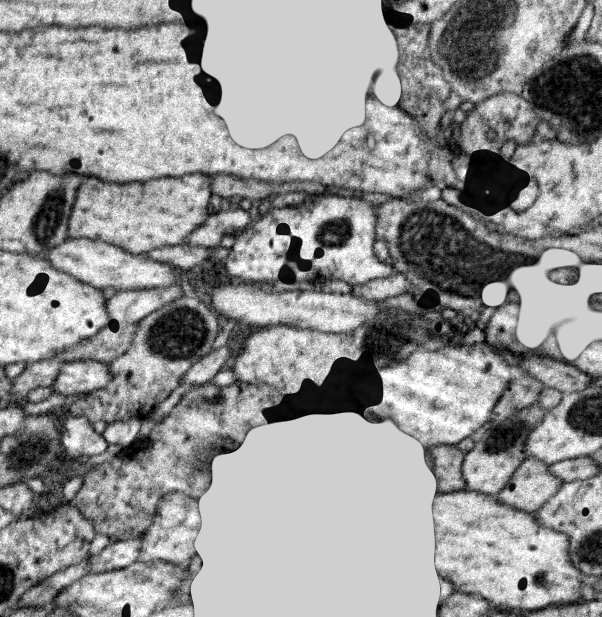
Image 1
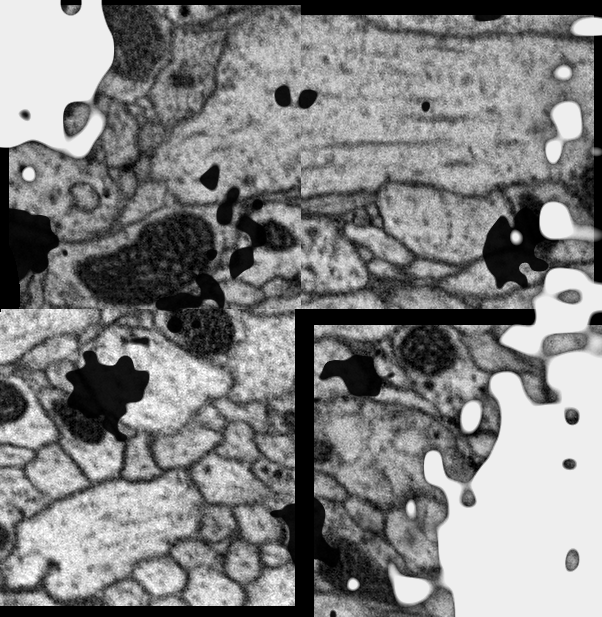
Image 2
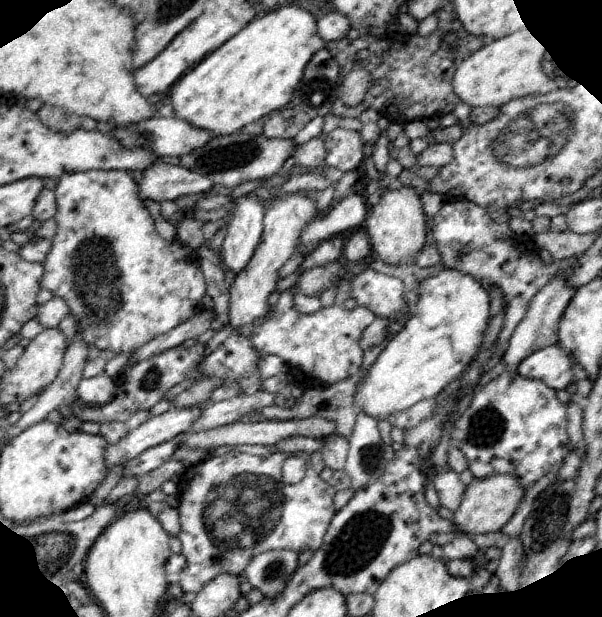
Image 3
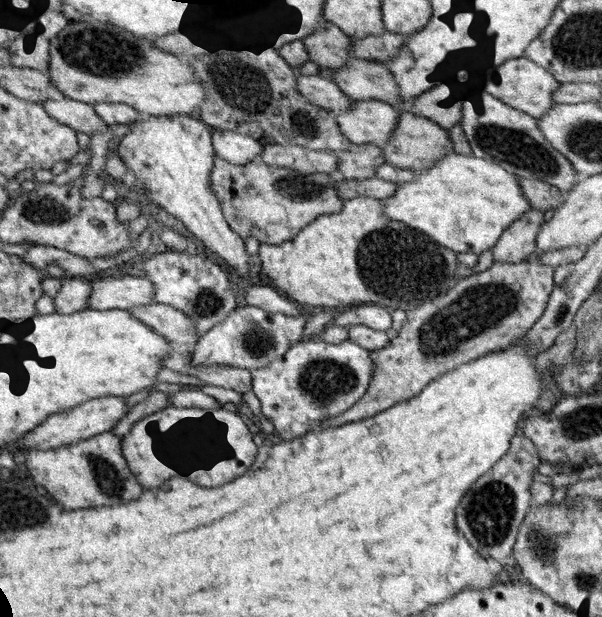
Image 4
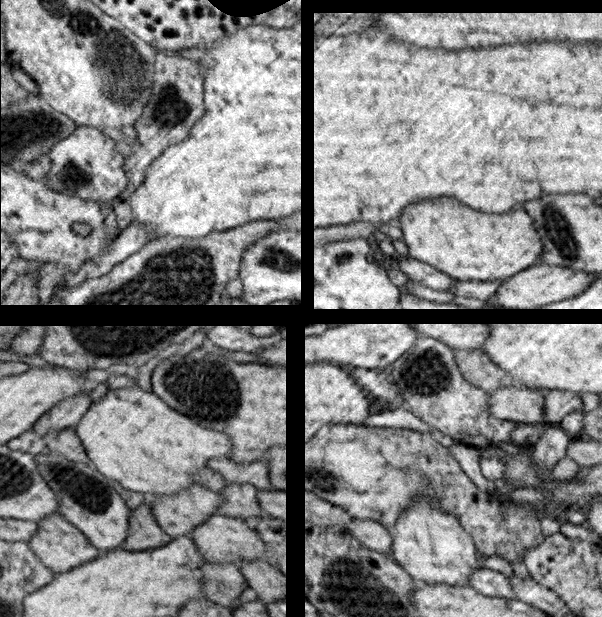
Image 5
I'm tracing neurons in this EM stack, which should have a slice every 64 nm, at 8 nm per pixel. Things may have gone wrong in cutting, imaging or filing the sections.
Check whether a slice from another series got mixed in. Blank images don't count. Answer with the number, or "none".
3

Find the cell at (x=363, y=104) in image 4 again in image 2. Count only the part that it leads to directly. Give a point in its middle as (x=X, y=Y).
(x=223, y=481)

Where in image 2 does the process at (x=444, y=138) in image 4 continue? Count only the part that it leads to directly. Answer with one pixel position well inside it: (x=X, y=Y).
(x=173, y=451)

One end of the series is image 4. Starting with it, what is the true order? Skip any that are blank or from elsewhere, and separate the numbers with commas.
4, 5, 2, 1

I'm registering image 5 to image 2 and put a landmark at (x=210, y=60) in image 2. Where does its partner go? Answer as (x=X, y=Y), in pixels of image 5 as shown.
(x=203, y=89)

